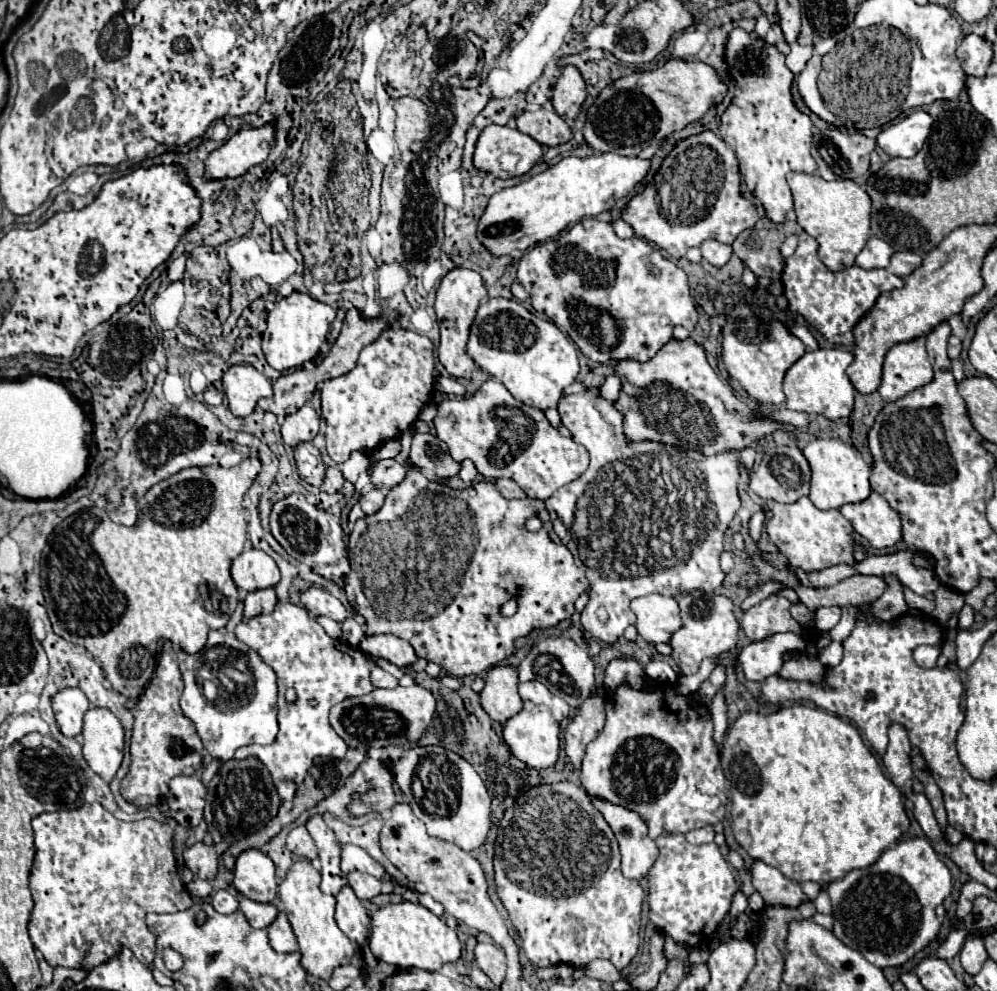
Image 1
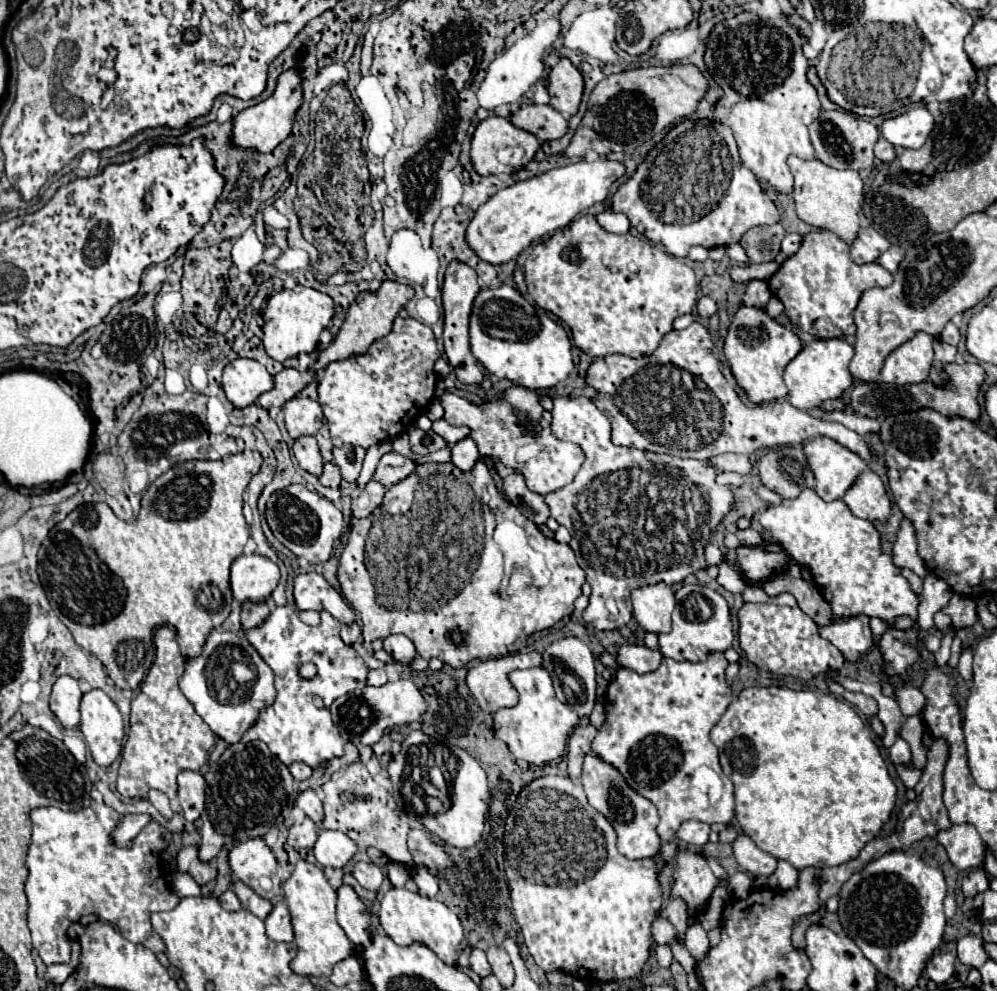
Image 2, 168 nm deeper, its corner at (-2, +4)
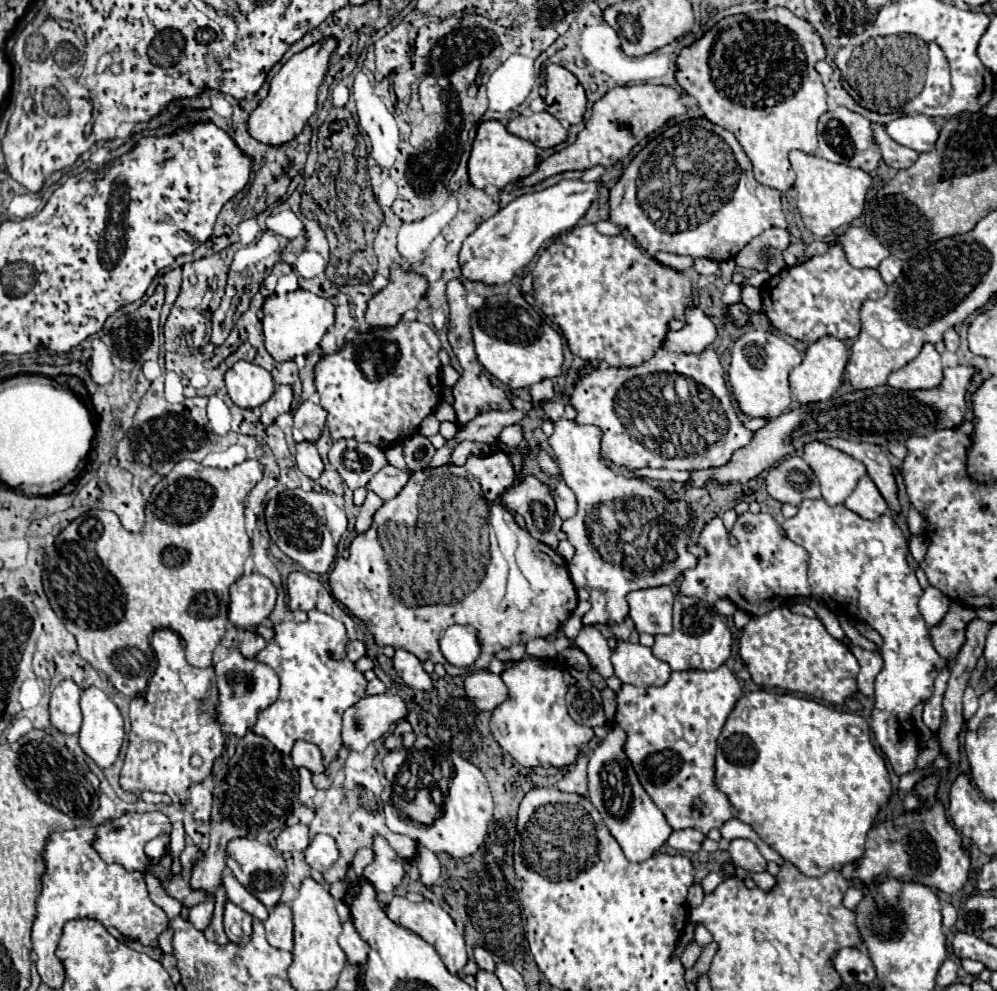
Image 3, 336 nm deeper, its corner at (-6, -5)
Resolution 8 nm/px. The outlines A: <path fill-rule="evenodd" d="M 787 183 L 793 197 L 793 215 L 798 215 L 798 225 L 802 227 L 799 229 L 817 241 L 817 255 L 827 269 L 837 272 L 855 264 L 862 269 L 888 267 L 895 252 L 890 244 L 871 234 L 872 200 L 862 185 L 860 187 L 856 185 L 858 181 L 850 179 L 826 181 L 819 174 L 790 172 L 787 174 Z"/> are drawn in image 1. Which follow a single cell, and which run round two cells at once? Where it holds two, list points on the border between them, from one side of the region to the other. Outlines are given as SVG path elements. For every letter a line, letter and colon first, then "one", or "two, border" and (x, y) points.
A: two, border (871, 234), (865, 245), (855, 256), (855, 263)

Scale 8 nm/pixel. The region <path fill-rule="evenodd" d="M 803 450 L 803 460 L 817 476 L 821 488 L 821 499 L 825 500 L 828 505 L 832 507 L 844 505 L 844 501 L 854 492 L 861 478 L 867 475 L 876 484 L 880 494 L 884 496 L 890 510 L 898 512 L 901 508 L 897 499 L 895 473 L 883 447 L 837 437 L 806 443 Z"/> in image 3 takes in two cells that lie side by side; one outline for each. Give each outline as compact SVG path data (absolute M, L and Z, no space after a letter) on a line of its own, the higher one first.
M828 438L823 440L827 446L837 448L855 458L866 467L867 476L876 484L880 494L888 504L890 510L899 511L901 505L897 499L895 473L886 455L886 450L876 444L853 441L844 438Z
M824 441L806 443L803 450L803 460L817 476L821 499L832 507L844 505L861 478L867 475L862 462L837 448L827 446Z

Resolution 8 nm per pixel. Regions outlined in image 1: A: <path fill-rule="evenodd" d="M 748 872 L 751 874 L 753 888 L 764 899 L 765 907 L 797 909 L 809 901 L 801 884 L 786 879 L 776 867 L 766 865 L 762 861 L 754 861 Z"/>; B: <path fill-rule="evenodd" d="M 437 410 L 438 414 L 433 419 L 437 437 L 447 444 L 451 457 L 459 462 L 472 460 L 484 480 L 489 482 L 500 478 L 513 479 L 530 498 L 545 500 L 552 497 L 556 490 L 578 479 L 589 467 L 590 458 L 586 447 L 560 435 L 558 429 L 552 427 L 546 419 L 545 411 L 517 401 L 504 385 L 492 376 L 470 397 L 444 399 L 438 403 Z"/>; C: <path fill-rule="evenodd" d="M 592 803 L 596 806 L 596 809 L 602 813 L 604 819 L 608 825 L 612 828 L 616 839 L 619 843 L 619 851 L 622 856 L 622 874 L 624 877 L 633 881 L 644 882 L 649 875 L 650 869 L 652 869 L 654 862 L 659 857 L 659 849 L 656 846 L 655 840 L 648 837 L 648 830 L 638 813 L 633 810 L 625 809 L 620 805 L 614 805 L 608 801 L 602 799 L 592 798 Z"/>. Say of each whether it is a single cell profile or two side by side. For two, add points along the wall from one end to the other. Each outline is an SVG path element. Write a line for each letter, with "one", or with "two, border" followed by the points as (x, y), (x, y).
A: one
B: one
C: one

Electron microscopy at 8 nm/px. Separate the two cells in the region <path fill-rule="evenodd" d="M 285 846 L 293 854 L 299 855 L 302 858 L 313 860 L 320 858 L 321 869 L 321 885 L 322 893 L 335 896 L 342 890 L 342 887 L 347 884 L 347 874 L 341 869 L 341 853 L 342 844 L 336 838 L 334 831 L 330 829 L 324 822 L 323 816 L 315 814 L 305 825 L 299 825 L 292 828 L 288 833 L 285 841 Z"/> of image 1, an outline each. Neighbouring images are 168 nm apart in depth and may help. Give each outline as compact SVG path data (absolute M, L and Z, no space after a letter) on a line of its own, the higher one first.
M315 814L305 824L306 830L318 848L321 865L322 893L335 896L347 884L347 874L341 869L342 844L334 831L324 822L323 816Z
M303 824L290 830L285 843L290 852L302 858L313 860L319 857L318 848Z

